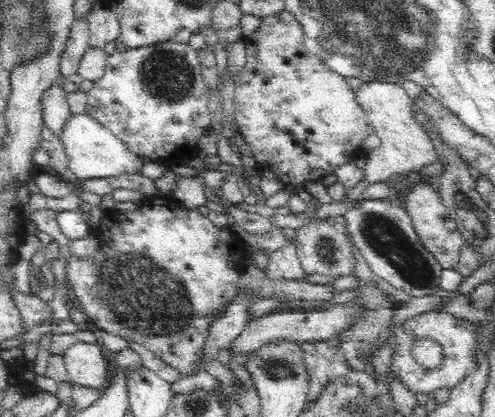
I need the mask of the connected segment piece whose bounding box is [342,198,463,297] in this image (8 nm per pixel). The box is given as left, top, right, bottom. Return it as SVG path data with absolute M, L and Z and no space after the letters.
M368 198L360 199L352 208L348 208L342 214L342 218L346 220L344 227L346 226L346 233L350 235L353 248L357 248L360 254L364 256L370 270L376 276L380 276L382 280L392 284L394 288L404 290L411 297L430 295L437 287L448 291L456 291L458 285L463 281L463 278L460 277L460 274L455 269L443 269L434 256L426 250L426 247L422 246L412 227L412 219L402 209L402 205L398 201L393 202L378 198L370 198L370 200Z

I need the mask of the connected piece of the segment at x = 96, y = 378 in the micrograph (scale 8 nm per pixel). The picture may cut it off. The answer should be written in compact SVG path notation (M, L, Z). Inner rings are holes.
M76 342L64 351L63 361L73 384L99 390L107 384L107 362L97 344Z

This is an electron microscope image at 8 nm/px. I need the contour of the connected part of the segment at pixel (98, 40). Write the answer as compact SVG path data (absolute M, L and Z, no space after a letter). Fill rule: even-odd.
M95 2L90 14L89 46L103 48L107 42L115 41L121 29L116 14L103 2Z

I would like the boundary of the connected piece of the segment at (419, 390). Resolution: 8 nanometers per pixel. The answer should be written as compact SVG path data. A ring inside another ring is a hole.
M428 311L408 322L397 326L393 330L397 342L397 351L394 353L390 374L391 380L400 382L402 387L414 394L428 394L435 396L436 392L446 386L453 387L458 384L466 374L470 374L470 370L474 370L474 363L470 361L472 358L472 345L470 340L474 336L475 325L467 320L456 318L450 314L438 311ZM420 339L428 339L440 345L440 353L442 358L434 369L426 368L415 360L413 348Z

